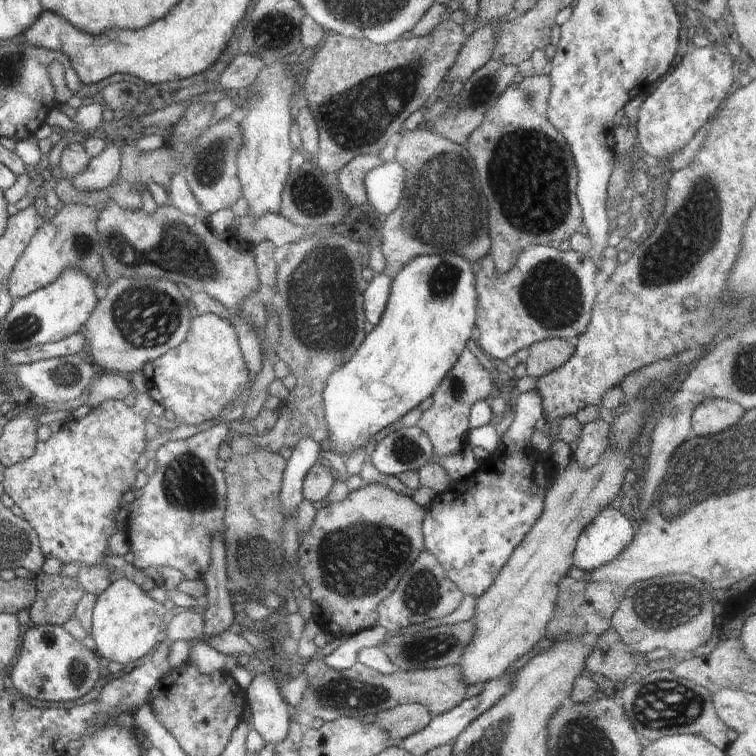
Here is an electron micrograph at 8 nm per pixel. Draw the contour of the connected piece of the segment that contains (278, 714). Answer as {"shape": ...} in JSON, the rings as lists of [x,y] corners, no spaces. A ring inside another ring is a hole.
{"shape":[[[268,674],[255,675],[247,689],[251,728],[257,730],[266,743],[282,742],[290,726],[288,706],[279,687],[279,678]]]}

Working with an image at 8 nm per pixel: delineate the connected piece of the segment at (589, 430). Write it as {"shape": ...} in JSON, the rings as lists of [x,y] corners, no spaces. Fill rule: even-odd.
{"shape":[[[602,417],[582,427],[580,438],[574,445],[573,460],[587,469],[594,466],[609,445],[609,424]]]}

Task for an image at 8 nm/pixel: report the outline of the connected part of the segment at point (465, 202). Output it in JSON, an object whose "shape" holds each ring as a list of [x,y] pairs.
{"shape":[[[429,126],[401,131],[394,138],[394,142],[395,160],[405,170],[405,179],[403,198],[400,199],[396,210],[387,214],[386,222],[382,226],[380,251],[387,262],[384,272],[393,280],[397,272],[416,255],[455,254],[470,262],[486,257],[491,249],[488,210],[483,190],[480,188],[482,182],[467,147],[440,136]]]}

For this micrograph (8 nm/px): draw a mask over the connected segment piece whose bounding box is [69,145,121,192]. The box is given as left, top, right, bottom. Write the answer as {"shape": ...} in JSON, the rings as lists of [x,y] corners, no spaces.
{"shape":[[[110,145],[98,156],[92,157],[88,166],[80,174],[69,178],[74,188],[91,192],[112,186],[120,170],[119,150],[118,146]]]}

